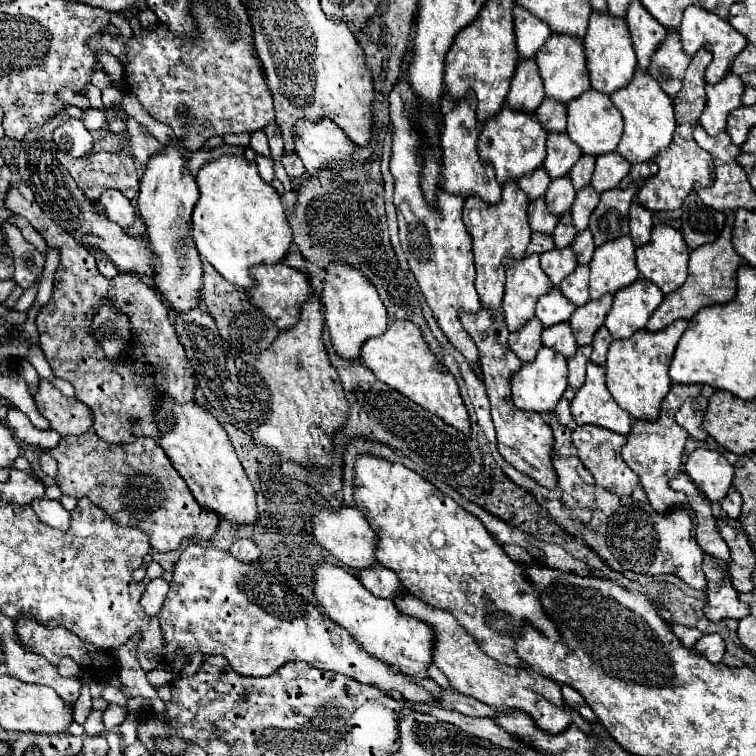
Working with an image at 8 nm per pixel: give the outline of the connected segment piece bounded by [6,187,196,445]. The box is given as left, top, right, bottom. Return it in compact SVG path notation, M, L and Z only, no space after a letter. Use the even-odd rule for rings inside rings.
M16 187L6 193L6 205L16 215L28 219L28 223L44 237L48 247L60 253L60 271L54 277L52 299L40 307L36 325L40 331L40 347L46 355L56 377L74 385L76 399L86 403L94 413L96 435L114 445L132 443L138 437L152 437L158 441L160 431L154 421L158 399L170 395L176 403L194 401L196 375L186 357L182 343L176 337L172 323L168 321L168 307L142 277L134 273L118 273L106 279L98 273L94 255L78 245L78 241L52 223L36 203L26 201ZM110 301L116 311L122 311L130 319L134 339L130 351L120 361L110 361L90 333L92 317L98 307Z

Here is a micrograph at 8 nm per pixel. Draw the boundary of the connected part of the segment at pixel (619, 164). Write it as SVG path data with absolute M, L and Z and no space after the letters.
M616 151L610 153L610 155L596 157L596 169L594 169L594 175L592 175L592 187L598 193L604 193L608 189L618 187L618 183L628 175L630 167L632 165L622 155L618 155Z

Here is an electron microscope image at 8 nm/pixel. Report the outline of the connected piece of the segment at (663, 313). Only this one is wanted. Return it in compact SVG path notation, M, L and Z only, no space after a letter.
M732 215L726 221L726 227L722 229L720 237L714 243L706 243L690 253L690 265L688 265L688 279L678 289L664 297L660 307L650 317L646 329L648 331L660 331L662 327L674 323L676 319L690 319L694 313L698 313L702 307L714 305L714 303L728 303L736 295L736 269L740 265L740 255L732 247Z

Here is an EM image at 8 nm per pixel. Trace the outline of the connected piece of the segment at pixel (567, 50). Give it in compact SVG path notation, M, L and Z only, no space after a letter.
M552 33L550 39L546 39L546 43L542 45L542 51L538 51L536 63L540 67L544 89L550 99L568 103L590 89L590 75L586 75L586 51L582 47L582 39L570 39L570 35Z

